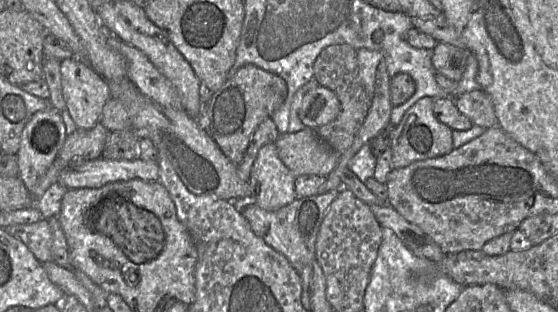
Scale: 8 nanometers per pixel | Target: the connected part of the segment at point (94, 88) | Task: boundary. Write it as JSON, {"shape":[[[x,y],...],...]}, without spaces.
{"shape":[[[76,57],[61,61],[60,72],[65,110],[79,129],[93,128],[111,97],[109,83]]]}

